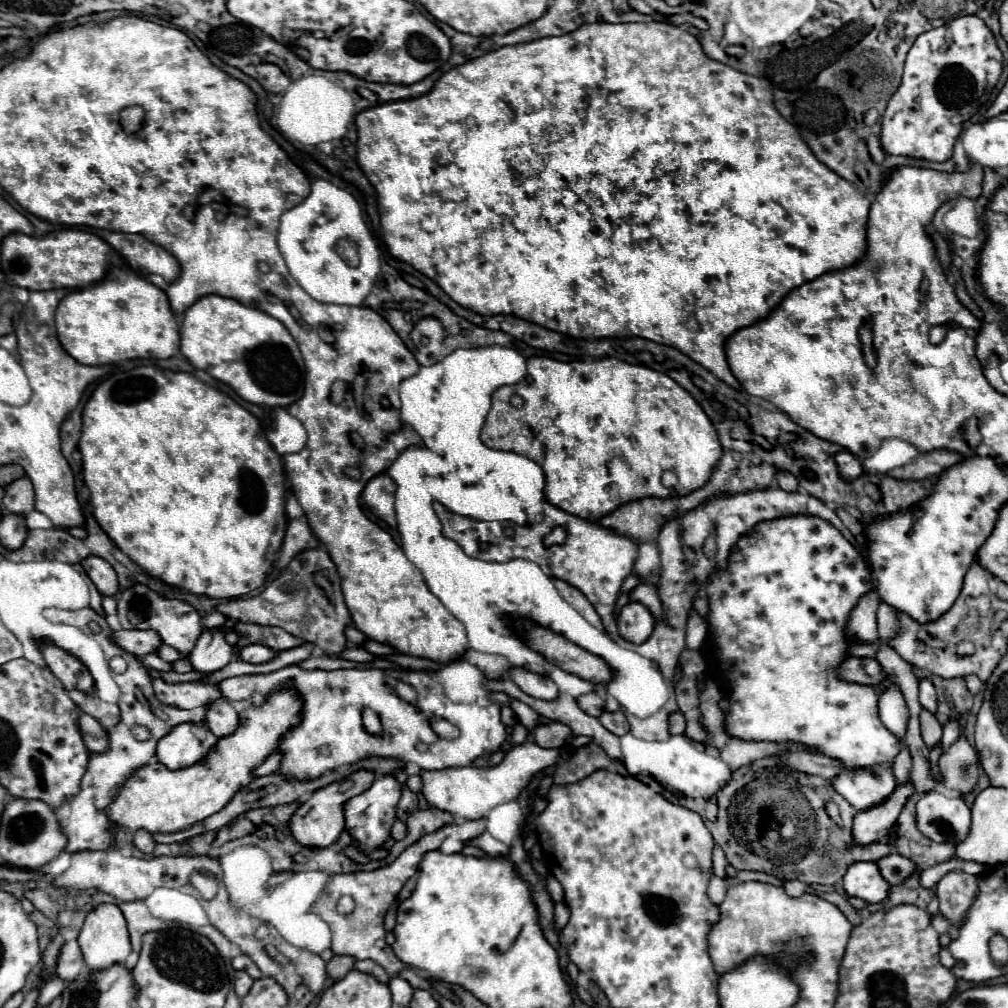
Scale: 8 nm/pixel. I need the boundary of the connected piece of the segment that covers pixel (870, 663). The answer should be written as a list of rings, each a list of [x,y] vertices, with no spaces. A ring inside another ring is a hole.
[[[847,658],[841,664],[841,678],[871,686],[879,686],[883,680],[887,680],[881,664],[875,658]]]

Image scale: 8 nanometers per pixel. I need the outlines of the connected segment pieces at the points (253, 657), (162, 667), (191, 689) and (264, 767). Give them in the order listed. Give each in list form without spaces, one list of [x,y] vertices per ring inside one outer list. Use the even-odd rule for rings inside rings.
[[[251,644],[251,646],[243,646],[237,652],[237,658],[243,662],[251,662],[251,664],[261,664],[261,662],[269,662],[271,658],[275,658],[275,652],[261,646],[261,644]]]
[[[149,654],[149,656],[145,656],[145,658],[143,658],[143,664],[145,664],[147,668],[159,670],[159,672],[169,672],[169,670],[173,668],[173,664],[171,664],[171,662],[161,660],[157,654]]]
[[[163,678],[153,680],[155,696],[163,704],[179,706],[179,708],[197,708],[211,704],[213,700],[221,698],[217,684],[205,684],[205,682],[179,682],[169,684]]]
[[[273,752],[257,770],[255,770],[255,776],[267,776],[267,774],[273,774],[277,772],[281,766],[281,752]]]

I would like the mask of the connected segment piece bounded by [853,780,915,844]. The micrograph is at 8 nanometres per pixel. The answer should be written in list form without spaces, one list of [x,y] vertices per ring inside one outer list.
[[[911,780],[905,784],[897,784],[883,802],[861,810],[853,822],[853,838],[857,840],[857,844],[871,844],[873,840],[887,838],[891,828],[895,826],[901,808],[913,792],[915,788]]]

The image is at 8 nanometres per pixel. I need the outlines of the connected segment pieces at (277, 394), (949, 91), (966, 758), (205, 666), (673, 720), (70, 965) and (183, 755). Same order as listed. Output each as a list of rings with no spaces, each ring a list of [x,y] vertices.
[[[209,294],[201,296],[193,306],[189,306],[183,314],[181,324],[181,352],[197,370],[205,370],[213,378],[231,386],[247,402],[287,408],[303,396],[305,366],[293,336],[289,336],[287,328],[279,320],[271,318],[269,314],[257,308],[239,304],[237,300]]]
[[[959,16],[945,26],[923,32],[907,54],[901,84],[883,114],[881,144],[885,152],[933,162],[951,158],[963,122],[987,102],[1001,72],[1003,54],[979,16]]]
[[[959,736],[939,758],[941,784],[945,788],[969,794],[977,788],[979,780],[979,754],[967,742],[965,736]]]
[[[203,630],[199,636],[193,652],[189,654],[189,660],[195,670],[201,672],[215,672],[227,666],[233,658],[233,646],[227,644],[223,630]]]
[[[673,712],[669,716],[669,734],[683,734],[685,732],[685,716],[681,712]]]
[[[77,940],[65,942],[57,962],[57,976],[61,976],[63,980],[75,980],[83,972],[83,968],[85,968],[85,960],[79,942]]]
[[[185,722],[175,726],[157,744],[157,758],[171,770],[181,770],[197,764],[217,744],[217,736],[205,724]]]

